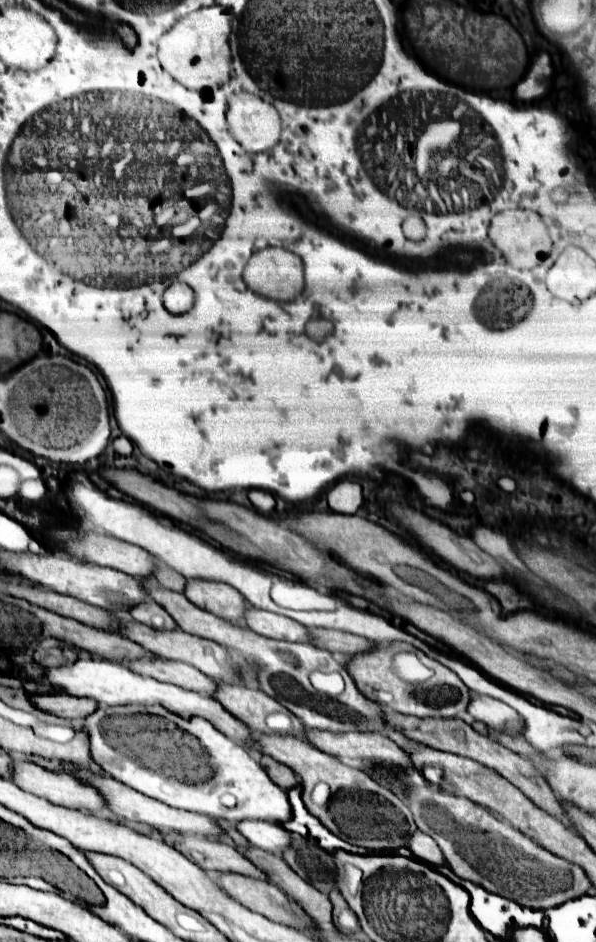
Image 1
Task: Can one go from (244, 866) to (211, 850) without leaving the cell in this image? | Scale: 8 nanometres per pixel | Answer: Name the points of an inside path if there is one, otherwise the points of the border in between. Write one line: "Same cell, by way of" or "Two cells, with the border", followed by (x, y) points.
Same cell, by way of (228, 862)

